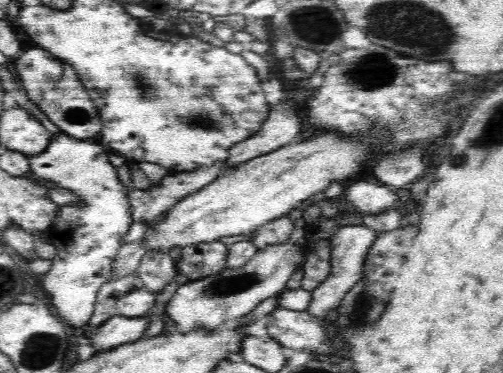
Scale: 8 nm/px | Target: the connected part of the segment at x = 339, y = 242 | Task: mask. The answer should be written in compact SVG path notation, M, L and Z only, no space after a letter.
M364 224L338 226L331 237L331 272L328 279L321 283L314 291L309 305L308 314L323 319L332 309L339 307L342 298L363 277L363 265L365 255L370 249L371 243L377 238L378 231L372 230Z

